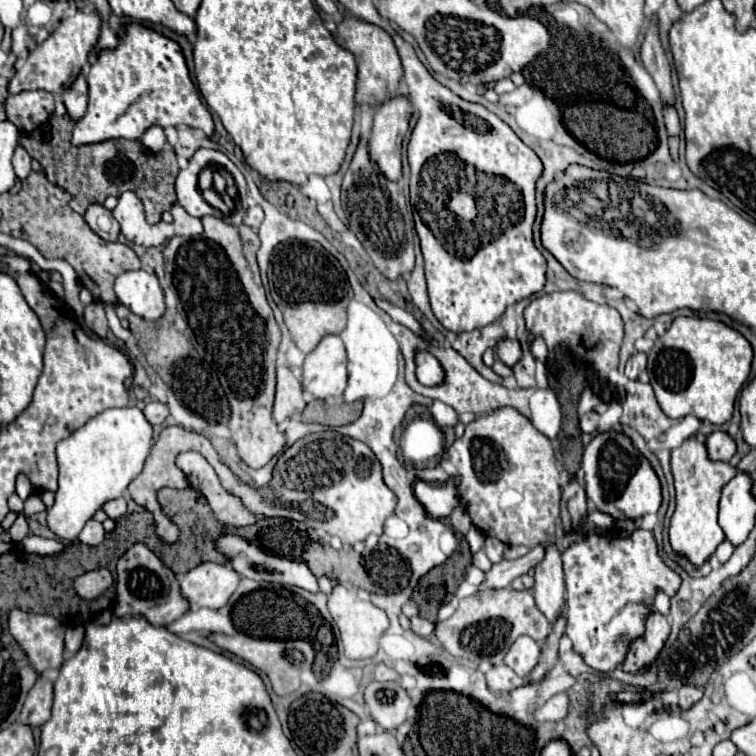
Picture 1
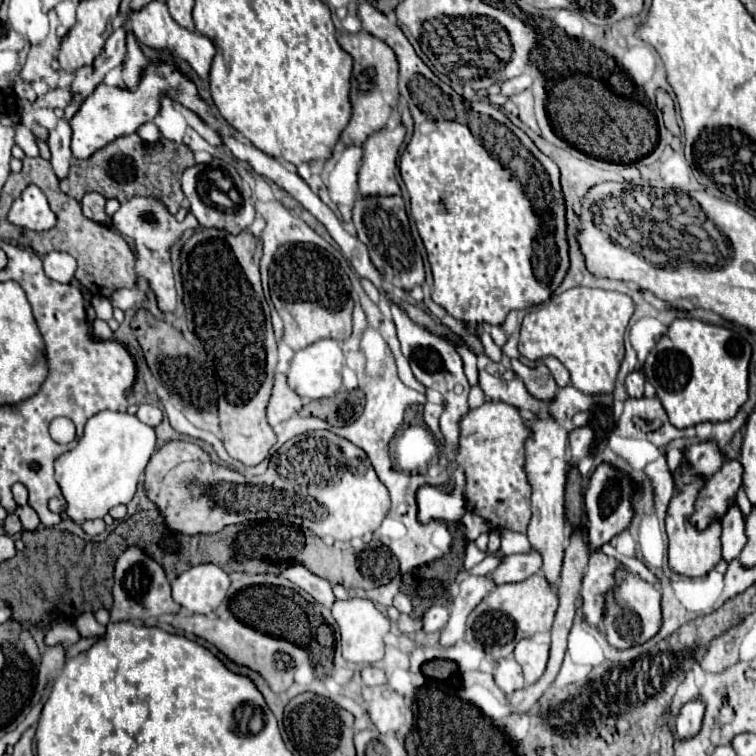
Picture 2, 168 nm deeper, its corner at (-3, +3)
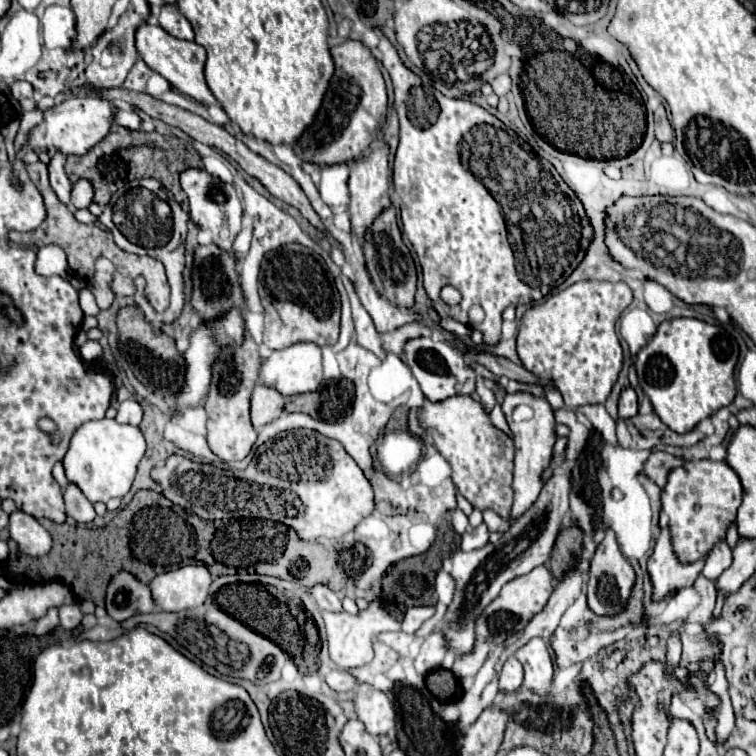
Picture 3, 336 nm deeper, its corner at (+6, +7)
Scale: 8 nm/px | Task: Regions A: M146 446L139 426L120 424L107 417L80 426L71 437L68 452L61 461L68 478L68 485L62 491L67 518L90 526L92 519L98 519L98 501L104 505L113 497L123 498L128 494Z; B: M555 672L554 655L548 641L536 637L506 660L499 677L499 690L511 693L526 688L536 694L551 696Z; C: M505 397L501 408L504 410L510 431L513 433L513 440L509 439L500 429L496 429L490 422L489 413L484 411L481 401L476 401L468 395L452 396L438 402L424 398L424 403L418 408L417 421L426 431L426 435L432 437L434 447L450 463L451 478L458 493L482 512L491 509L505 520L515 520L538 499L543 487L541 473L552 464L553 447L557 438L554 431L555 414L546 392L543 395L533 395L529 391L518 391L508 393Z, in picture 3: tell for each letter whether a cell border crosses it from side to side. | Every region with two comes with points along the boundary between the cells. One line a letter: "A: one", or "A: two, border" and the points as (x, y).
A: two, border (68, 481), (73, 482), (96, 505)
B: two, border (515, 655), (515, 658), (523, 668), (523, 687)
C: two, border (513, 440), (514, 456), (510, 518)

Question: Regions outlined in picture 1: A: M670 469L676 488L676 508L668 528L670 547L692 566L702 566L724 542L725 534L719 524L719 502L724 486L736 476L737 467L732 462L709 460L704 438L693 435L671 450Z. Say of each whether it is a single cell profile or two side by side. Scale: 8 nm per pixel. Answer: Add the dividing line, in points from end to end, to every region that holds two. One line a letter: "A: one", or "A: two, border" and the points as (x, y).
A: one

